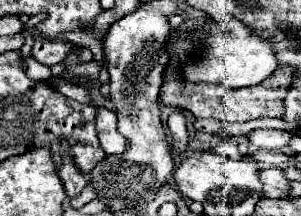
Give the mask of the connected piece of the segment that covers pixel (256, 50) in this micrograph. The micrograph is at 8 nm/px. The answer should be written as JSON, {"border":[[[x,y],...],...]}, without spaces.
{"border":[[[230,19],[226,25],[216,25],[206,35],[204,51],[198,59],[182,67],[182,75],[192,83],[222,83],[226,87],[250,87],[262,83],[278,67],[274,49],[242,21]]]}

